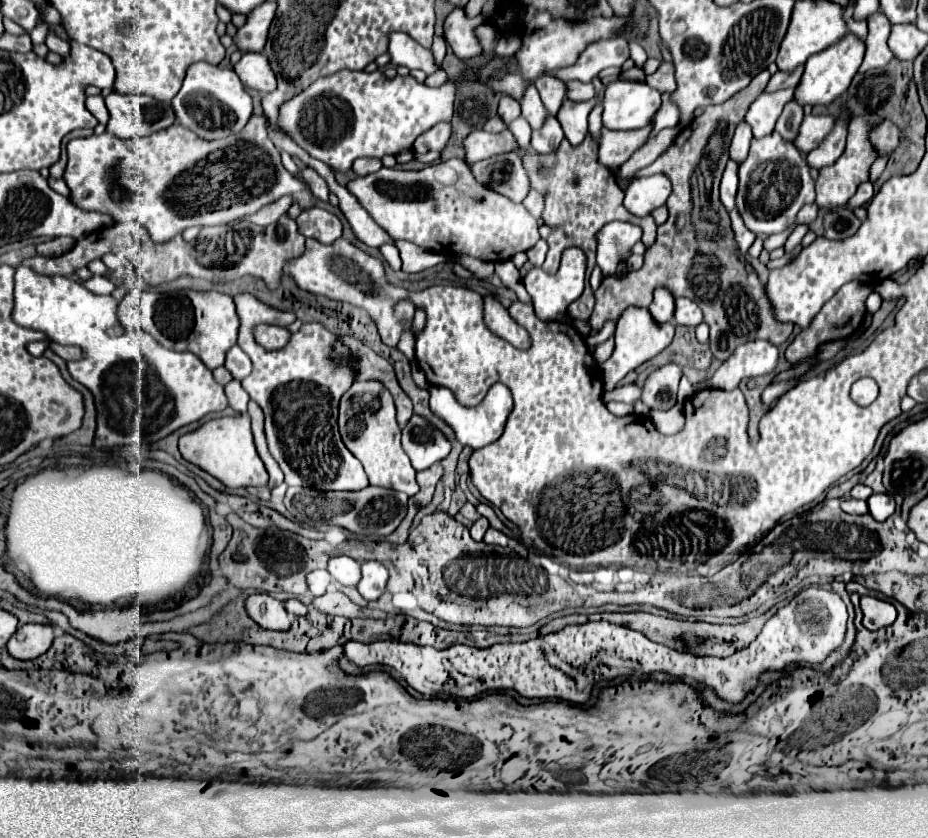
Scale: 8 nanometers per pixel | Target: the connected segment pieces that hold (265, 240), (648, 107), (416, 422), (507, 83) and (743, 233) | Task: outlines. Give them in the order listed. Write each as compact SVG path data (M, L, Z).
M282 215L276 225L268 225L266 229L262 229L262 233L254 233L254 237L250 237L250 249L246 249L246 257L242 257L242 261L234 261L234 265L230 265L226 273L238 273L238 277L254 275L264 279L268 287L278 287L284 265L290 259L300 257L302 253L304 253L304 237L298 233L296 221L290 219L288 215Z
M610 81L604 93L602 123L606 129L640 129L660 109L660 93L636 81Z
M412 415L402 429L402 447L412 461L412 467L422 471L436 461L442 461L450 453L452 445L430 421L420 415Z
M508 73L504 79L500 81L486 81L486 85L494 91L500 91L500 93L508 93L510 97L514 99L520 99L522 93L524 93L524 79L518 75L518 73Z
M732 209L732 211L730 211L730 217L732 217L732 229L734 229L734 235L736 235L738 249L740 249L742 253L748 253L748 249L750 249L750 245L754 243L756 235L744 225L738 209Z

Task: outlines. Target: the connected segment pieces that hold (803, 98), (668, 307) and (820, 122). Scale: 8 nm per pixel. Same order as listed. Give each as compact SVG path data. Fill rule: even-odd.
M846 33L846 37L842 37L842 41L838 41L838 45L830 45L830 49L822 51L822 53L814 53L814 57L810 57L806 61L806 69L802 75L800 85L796 87L796 101L800 105L828 105L832 103L840 93L844 93L852 81L852 77L856 75L860 63L864 57L864 41L854 35L854 33Z
M656 289L654 301L650 303L648 311L652 313L652 317L658 323L672 321L672 317L674 317L674 297L672 297L672 293L668 289Z
M804 115L800 129L798 129L798 135L794 139L796 149L800 149L802 153L810 153L830 133L832 127L834 127L834 117Z

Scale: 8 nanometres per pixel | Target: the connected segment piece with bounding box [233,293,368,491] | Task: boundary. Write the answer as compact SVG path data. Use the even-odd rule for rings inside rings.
M249 293L233 299L240 319L238 345L252 359L252 373L240 383L264 411L266 443L284 473L284 483L318 491L360 491L366 487L368 477L360 461L344 447L336 425L338 401L354 383L352 353L322 323L304 323L298 333L290 335L286 347L264 351L254 341L252 327L256 323L286 327L294 321L294 313L268 307ZM342 359L350 359L350 363Z

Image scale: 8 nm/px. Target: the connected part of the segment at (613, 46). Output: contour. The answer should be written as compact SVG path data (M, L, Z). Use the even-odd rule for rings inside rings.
M622 37L610 41L596 41L584 49L584 53L578 57L574 65L570 65L568 69L554 71L554 77L562 81L570 81L570 79L592 81L592 77L596 77L606 67L622 67L628 55L630 55L628 43Z

